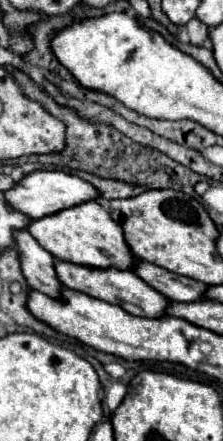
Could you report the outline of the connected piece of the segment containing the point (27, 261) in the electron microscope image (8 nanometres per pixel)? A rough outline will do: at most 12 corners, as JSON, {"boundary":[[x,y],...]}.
{"boundary":[[18,232],[20,262],[28,284],[60,298],[56,258],[32,234]]}

